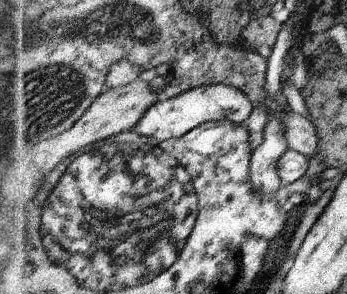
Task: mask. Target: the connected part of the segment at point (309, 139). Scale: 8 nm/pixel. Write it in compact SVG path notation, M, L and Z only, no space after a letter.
M292 114L292 119L283 122L283 130L289 149L306 157L317 154L321 141L317 138L318 132L315 132L314 124L309 119L300 114Z

